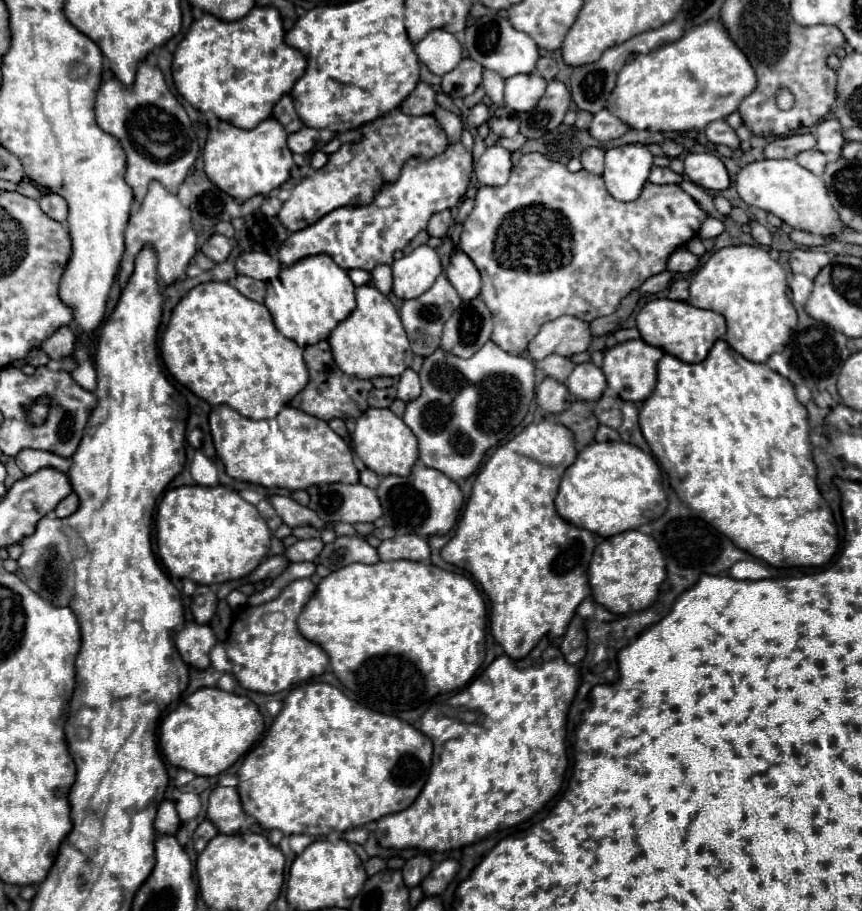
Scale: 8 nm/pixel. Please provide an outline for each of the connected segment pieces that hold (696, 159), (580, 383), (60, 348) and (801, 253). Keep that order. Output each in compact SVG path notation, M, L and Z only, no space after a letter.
M687 153L683 163L687 179L701 185L703 189L721 191L729 187L727 169L713 153Z
M591 361L577 365L565 385L571 391L571 395L575 395L577 399L587 399L589 403L595 403L607 387L603 371L595 367Z
M61 327L57 329L49 339L43 341L41 349L51 357L51 359L57 359L57 361L63 361L63 359L73 359L73 353L75 353L75 347L77 347L77 337L73 333L71 327Z
M795 249L789 253L789 265L793 273L807 275L809 279L815 279L815 275L831 263L831 257L819 249Z

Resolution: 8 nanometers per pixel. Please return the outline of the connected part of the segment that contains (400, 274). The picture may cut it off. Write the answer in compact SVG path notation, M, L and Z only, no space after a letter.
M421 245L409 255L401 257L391 265L393 269L393 293L405 301L405 299L417 299L435 283L435 279L441 275L443 265L435 249L429 245Z

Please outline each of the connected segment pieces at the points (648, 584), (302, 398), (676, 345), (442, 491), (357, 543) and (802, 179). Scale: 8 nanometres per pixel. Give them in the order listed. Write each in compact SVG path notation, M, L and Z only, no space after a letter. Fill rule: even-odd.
M625 531L609 539L603 539L595 547L589 565L589 583L593 589L593 599L611 613L627 615L647 609L657 599L663 581L665 581L663 553L659 551L659 545L651 535L645 535L641 531Z
M319 341L317 345L305 347L305 363L307 363L307 369L309 369L309 383L291 401L291 405L295 409L299 409L307 415L313 415L317 419L323 419L323 421L357 419L359 415L363 415L363 411L369 409L367 397L369 397L369 391L373 389L373 383L371 381L359 381L359 379L353 379L353 377L345 375L335 365L333 355L331 355L331 347L329 347L327 341Z
M651 299L645 307L637 313L637 329L641 339L661 351L685 361L685 363L701 363L707 353L711 351L717 339L723 339L727 325L723 315L715 311L697 309L685 301L671 301L671 299Z
M417 463L409 477L397 477L397 475L383 477L377 487L377 495L379 501L383 503L385 517L389 519L397 535L405 533L417 533L421 537L447 535L453 529L459 511L463 507L463 493L459 485L447 479L447 475L443 475L441 471L423 467L423 463Z
M337 537L333 543L323 547L319 561L329 571L337 571L351 563L373 565L379 561L379 555L367 541L359 537Z
M795 159L753 161L737 173L735 185L737 185L739 197L747 205L759 207L767 213L777 215L779 219L783 219L783 223L787 223L793 229L803 229L803 231L821 233L821 235L835 235L843 227L837 211L833 209L829 201L823 179L813 175L799 163L795 163Z

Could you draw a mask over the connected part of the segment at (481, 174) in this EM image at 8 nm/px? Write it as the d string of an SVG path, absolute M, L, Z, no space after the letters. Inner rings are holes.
M499 145L487 147L481 159L475 165L475 175L481 187L501 187L509 179L511 171L511 153Z

